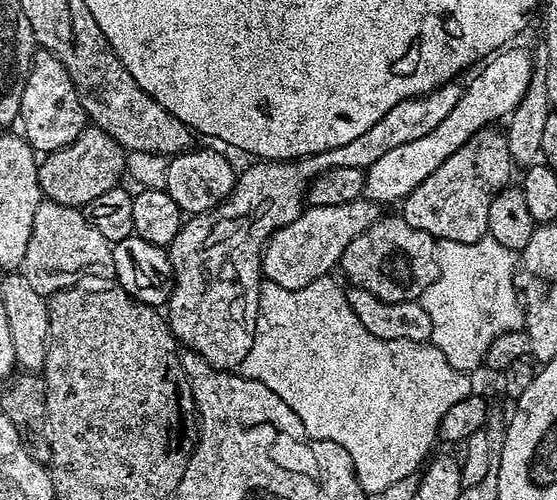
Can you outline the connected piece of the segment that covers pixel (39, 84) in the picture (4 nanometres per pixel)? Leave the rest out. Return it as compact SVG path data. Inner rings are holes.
M35 50L28 81L24 85L24 97L20 97L20 127L21 123L21 134L38 153L70 147L88 125L76 85L72 85L72 77L68 77L68 69L64 69L64 65L60 65L60 61L50 51Z

